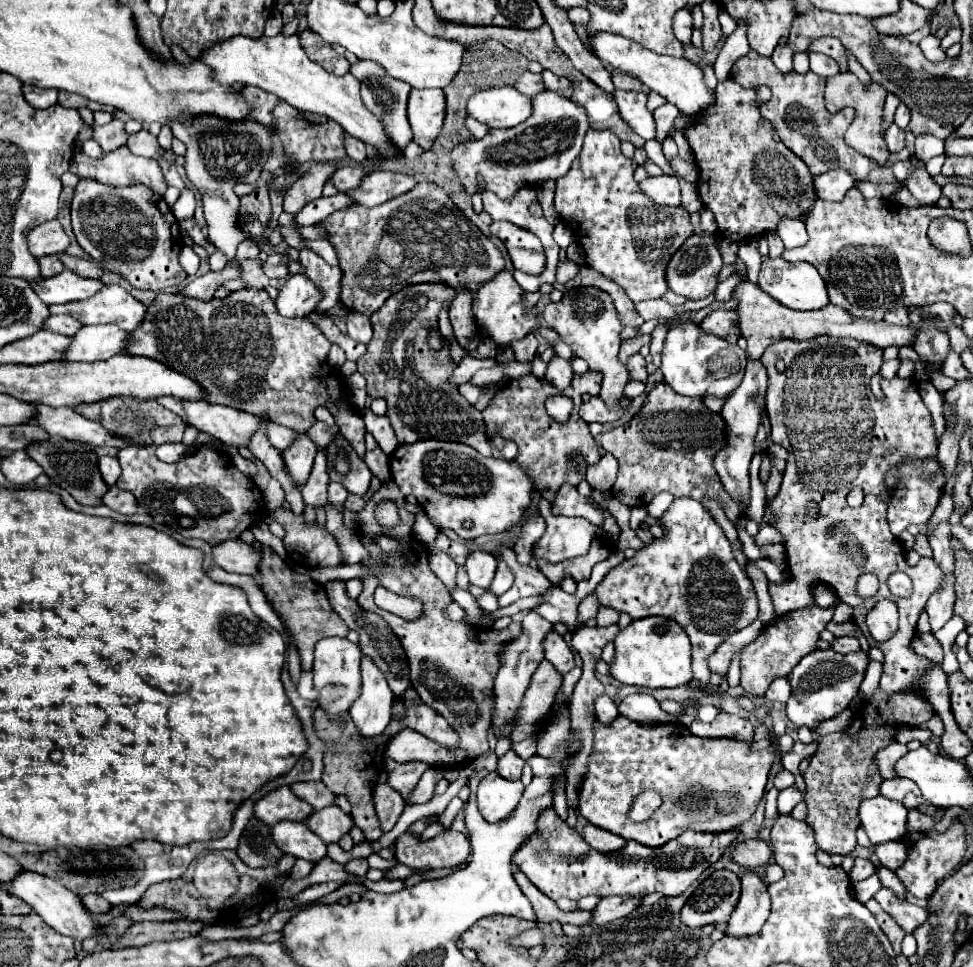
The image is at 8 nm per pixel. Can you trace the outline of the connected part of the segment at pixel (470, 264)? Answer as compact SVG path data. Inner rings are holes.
M418 183L408 193L398 195L380 207L368 209L360 205L348 205L346 209L328 215L320 225L328 231L330 243L334 245L340 259L340 299L350 311L362 313L366 317L378 311L388 297L414 283L446 283L456 291L468 291L474 299L478 289L504 269L504 257L500 249L486 235L482 235L478 227L466 219L464 213L450 201L446 191L434 183Z

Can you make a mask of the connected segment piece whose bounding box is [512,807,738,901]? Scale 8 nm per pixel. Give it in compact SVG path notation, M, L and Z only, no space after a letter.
M552 807L544 809L536 821L536 833L530 835L518 851L512 855L512 861L520 867L520 871L550 899L580 899L588 895L610 897L610 895L648 895L662 893L664 897L676 897L684 893L704 869L722 857L738 831L728 833L696 833L684 831L680 837L668 841L662 847L644 847L636 841L628 841L624 849L612 853L594 851L582 835L570 827L564 819L556 815Z

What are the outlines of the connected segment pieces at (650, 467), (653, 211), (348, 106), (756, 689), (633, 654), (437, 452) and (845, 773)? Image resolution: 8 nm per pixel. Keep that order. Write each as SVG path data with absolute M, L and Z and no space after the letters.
M660 381L646 393L646 403L638 415L626 425L602 433L600 447L612 453L618 463L618 479L612 497L628 507L646 507L658 493L668 491L674 497L690 497L696 501L714 499L732 523L744 515L740 501L732 501L726 493L716 469L714 455L726 445L726 421L720 413L710 411L700 397L684 397Z
M590 129L586 133L582 151L572 161L570 171L560 177L560 181L556 181L554 195L556 211L560 219L572 227L578 245L586 253L586 263L622 285L634 303L644 299L658 299L668 291L664 285L664 265L668 263L668 257L672 257L672 253L694 233L690 213L684 207L656 205L638 191L638 183L632 177L636 167L638 163L634 159L628 159L620 153L620 139L614 133Z
M274 35L274 37L256 37L256 39L230 37L204 49L200 61L212 69L214 79L220 85L232 85L240 81L244 85L260 87L268 93L274 93L280 99L286 99L296 109L328 115L330 119L340 123L350 135L360 139L364 145L372 147L384 161L404 159L402 149L388 139L380 119L364 107L360 99L360 81L352 73L338 77L322 69L318 63L310 61L298 43L298 35L292 37Z
M814 605L808 609L798 609L788 615L782 615L778 619L774 619L774 623L766 623L764 629L760 631L760 635L756 637L756 641L752 641L750 645L746 645L742 649L740 685L744 687L744 691L750 695L764 695L768 685L776 677L788 675L800 663L800 659L810 653L810 643L814 645L818 641L820 633L832 620L832 611L834 611L834 607L822 609L822 607Z
M642 617L634 619L628 627L620 629L614 639L616 653L608 665L610 675L626 685L644 685L650 689L678 687L692 681L690 667L690 641L684 629L672 619L664 617Z
M422 439L412 445L400 445L390 455L390 471L400 491L404 495L414 495L436 527L454 529L464 539L502 533L508 527L518 525L524 517L524 511L530 507L530 493L534 491L532 481L514 461L506 461L502 457L482 457L480 453L476 453L476 449L464 443L438 439Z
M878 687L868 705L870 713L860 713L860 717L856 717L844 731L822 735L818 739L816 753L810 757L810 767L804 773L808 805L806 823L816 833L816 845L830 855L848 855L856 847L856 829L860 825L858 805L866 797L880 795L880 785L884 779L874 759L876 753L896 741L894 735L898 729L920 727L934 715L932 705L920 689L904 689L888 695Z

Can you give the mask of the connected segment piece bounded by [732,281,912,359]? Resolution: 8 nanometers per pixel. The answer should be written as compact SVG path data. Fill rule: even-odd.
M742 281L734 289L732 299L738 301L736 325L740 329L740 335L748 341L748 347L746 347L748 359L760 359L762 353L766 351L766 347L778 339L802 341L802 339L812 339L812 337L824 335L824 333L832 335L832 337L854 337L858 341L866 341L866 343L872 343L882 349L888 345L902 347L902 345L912 343L912 325L896 327L886 321L878 321L878 323L860 321L860 319L854 319L852 315L848 315L844 309L834 307L834 305L828 305L828 307L816 309L816 311L794 311L794 309L780 305L778 301L772 301L772 297L768 297L766 293L760 293L760 287L750 281Z

